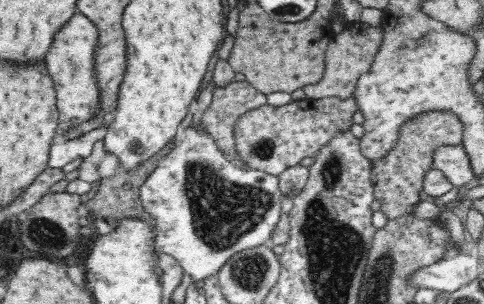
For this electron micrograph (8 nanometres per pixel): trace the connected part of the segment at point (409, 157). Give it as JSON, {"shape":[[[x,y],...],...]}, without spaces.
{"shape":[[[429,113],[423,114],[423,117],[414,118],[407,122],[399,134],[399,144],[393,152],[387,154],[382,161],[372,163],[371,178],[374,179],[374,195],[381,205],[379,210],[385,214],[388,219],[392,219],[410,212],[410,207],[419,202],[419,196],[423,194],[424,182],[426,176],[434,169],[434,156],[437,149],[443,146],[459,146],[462,144],[462,124],[457,117],[451,113]]]}

